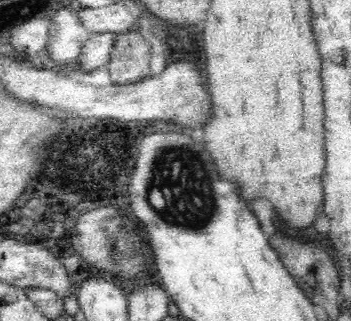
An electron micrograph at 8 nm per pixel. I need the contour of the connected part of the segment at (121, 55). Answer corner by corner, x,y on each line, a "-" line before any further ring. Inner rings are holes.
137,27
131,33
119,34
110,54
110,75
113,86
127,86
150,76
150,45

